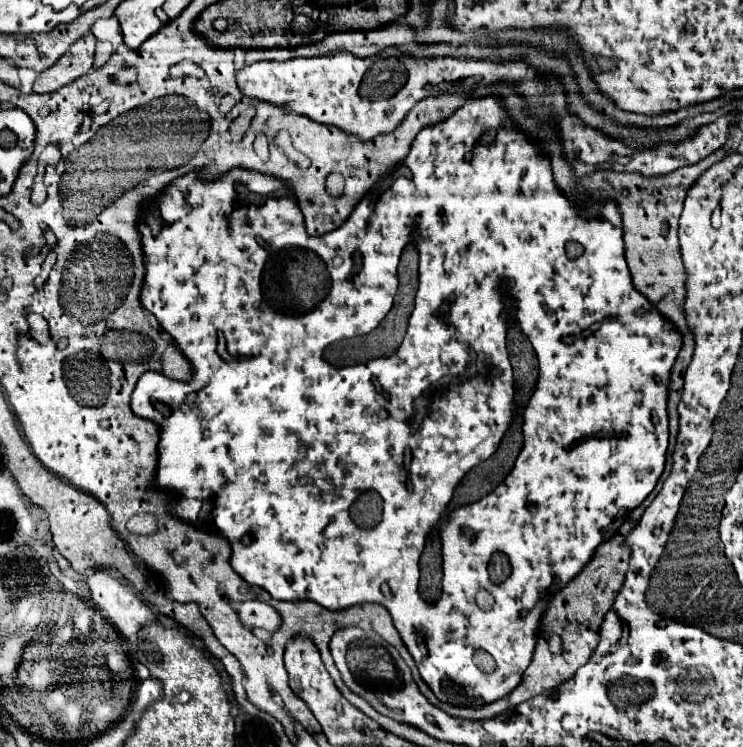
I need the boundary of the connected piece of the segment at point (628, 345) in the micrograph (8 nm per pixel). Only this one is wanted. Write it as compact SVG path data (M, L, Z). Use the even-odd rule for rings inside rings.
M498 97L468 99L466 105L460 107L450 119L438 125L424 127L414 139L410 155L396 165L394 175L384 177L380 181L380 187L372 189L356 205L354 213L348 217L348 223L344 223L332 233L326 233L324 237L314 239L306 233L304 217L290 189L284 181L276 177L246 169L232 169L228 175L216 181L204 181L196 173L188 173L186 181L190 183L186 187L186 207L158 207L158 211L146 215L144 223L140 223L146 263L146 281L140 299L142 305L160 321L164 331L174 337L174 341L194 367L194 373L188 383L180 383L156 371L148 371L138 379L130 399L130 409L134 415L150 419L160 427L156 485L158 489L178 495L178 501L172 507L172 515L190 525L202 527L202 521L198 521L202 519L202 505L206 501L212 501L212 515L208 521L214 529L228 537L232 545L230 563L234 571L238 571L240 577L244 577L250 585L266 589L274 599L310 599L330 611L342 611L346 607L368 601L384 605L390 611L394 627L398 629L406 649L414 657L422 679L440 701L476 709L506 697L520 683L538 641L540 617L548 605L548 599L538 599L538 595L550 593L550 583L556 583L556 577L560 585L566 585L574 575L578 575L586 561L590 561L596 547L610 539L614 531L622 525L624 517L634 507L638 507L646 499L646 495L652 493L656 481L664 471L668 449L666 395L670 369L676 361L682 341L680 333L660 313L656 313L654 307L650 307L642 293L638 293L632 285L632 277L624 261L622 219L618 213L618 205L614 201L606 201L588 205L584 209L574 207L574 203L556 189L550 159L538 155L538 145L520 131L516 131L512 123L508 123L506 109ZM568 243L580 243L584 247L584 253L580 257L570 257L566 251ZM406 245L414 245L418 249L420 287L416 295L416 307L410 315L408 333L402 345L390 357L380 357L358 365L340 365L338 353L334 355L336 341L366 335L370 329L376 329L386 317L386 313L392 309L392 299L399 285L396 269L402 249L406 249ZM506 297L514 301L516 309L510 315L520 325L520 331L530 339L540 361L538 385L528 407L524 409L524 445L506 481L502 481L492 493L488 493L480 501L464 509L448 511L448 503L460 479L472 467L494 455L512 423L516 389L506 349L510 321L504 317ZM370 491L376 491L380 499L374 501L376 495ZM434 527L440 527L444 559L434 559L428 565L422 551L428 539L428 531ZM494 551L504 551L512 563L512 573L502 585L494 585L486 569ZM480 587L492 593L492 609L482 611L476 605L476 593ZM478 649L492 655L496 663L494 671L486 673L472 661L472 655Z

